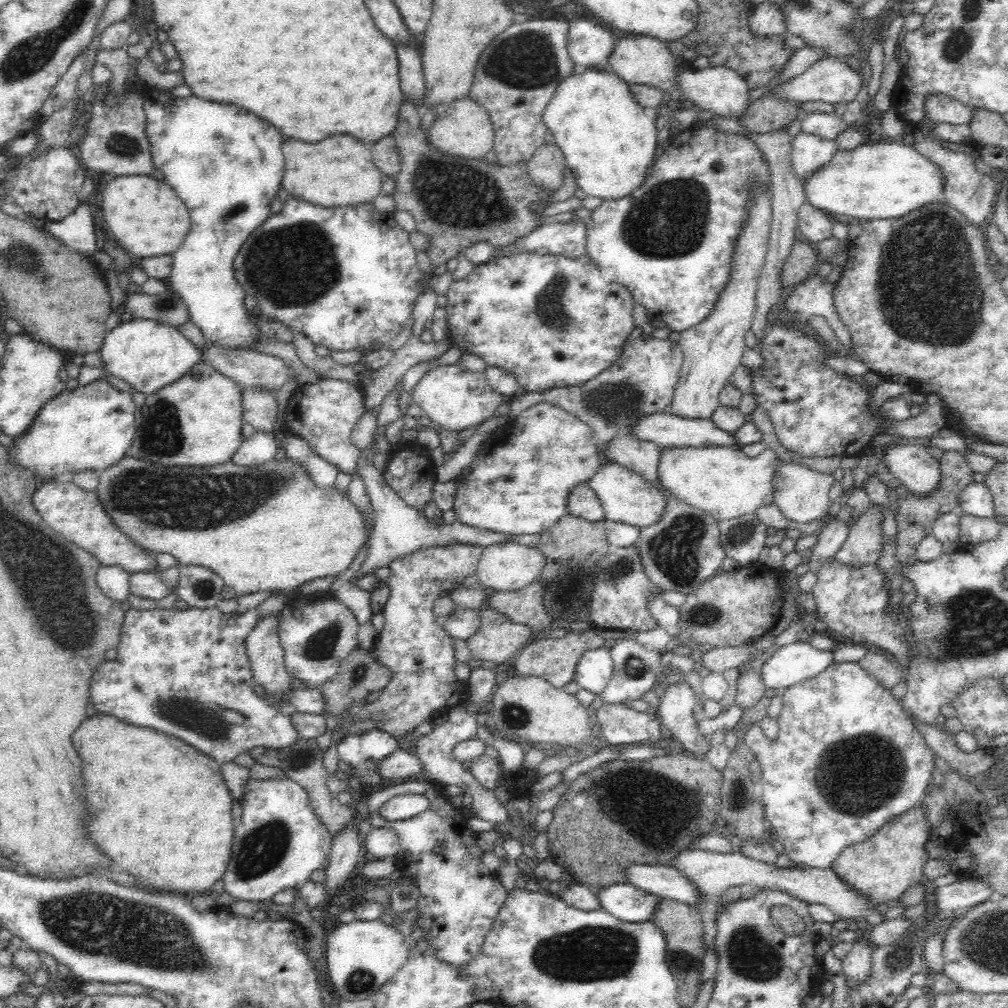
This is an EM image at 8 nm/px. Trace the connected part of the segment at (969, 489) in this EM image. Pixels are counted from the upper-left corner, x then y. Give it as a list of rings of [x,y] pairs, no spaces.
[[[968,484],[958,498],[956,512],[959,515],[972,515],[976,517],[992,517],[995,513],[993,497],[986,484]]]

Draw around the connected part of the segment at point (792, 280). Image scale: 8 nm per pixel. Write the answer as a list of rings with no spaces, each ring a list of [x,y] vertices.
[[[806,241],[795,243],[782,262],[780,283],[783,289],[806,281],[817,259],[818,253],[812,244]]]

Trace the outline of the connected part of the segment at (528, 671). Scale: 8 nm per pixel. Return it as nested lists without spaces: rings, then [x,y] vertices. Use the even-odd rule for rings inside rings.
[[[570,632],[568,636],[564,638],[548,638],[548,640],[540,640],[540,642],[534,642],[526,648],[522,648],[518,654],[515,655],[514,662],[514,675],[516,677],[538,677],[549,682],[551,686],[561,689],[566,684],[572,681],[572,674],[576,670],[576,662],[578,658],[590,650],[590,648],[602,648],[608,646],[610,642],[607,642],[604,638],[596,636],[594,632]]]

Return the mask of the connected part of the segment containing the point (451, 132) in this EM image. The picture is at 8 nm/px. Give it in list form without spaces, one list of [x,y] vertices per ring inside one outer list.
[[[466,96],[441,110],[433,124],[428,128],[426,141],[430,147],[456,157],[466,159],[489,158],[493,152],[494,127],[484,107]]]

